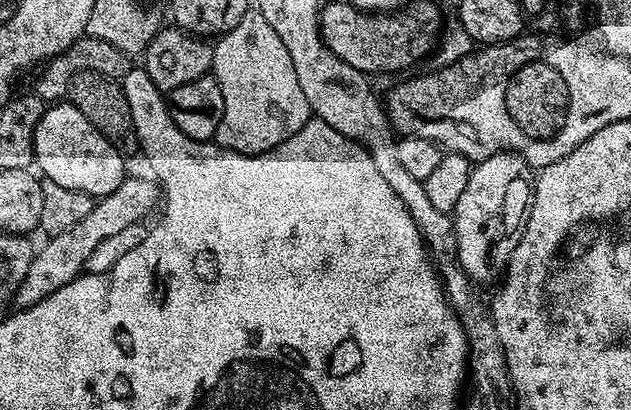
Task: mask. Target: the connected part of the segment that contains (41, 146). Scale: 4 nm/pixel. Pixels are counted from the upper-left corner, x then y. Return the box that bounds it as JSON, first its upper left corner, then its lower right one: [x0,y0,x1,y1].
[32,100,126,200]

